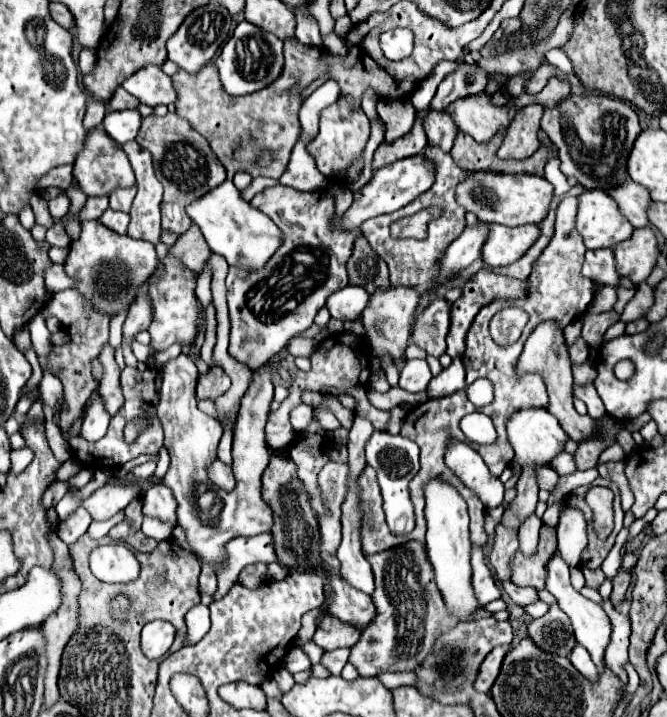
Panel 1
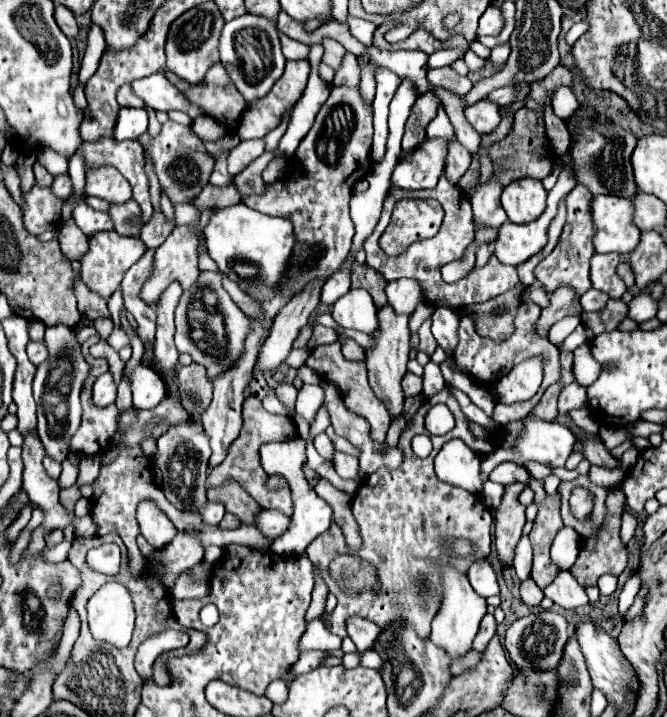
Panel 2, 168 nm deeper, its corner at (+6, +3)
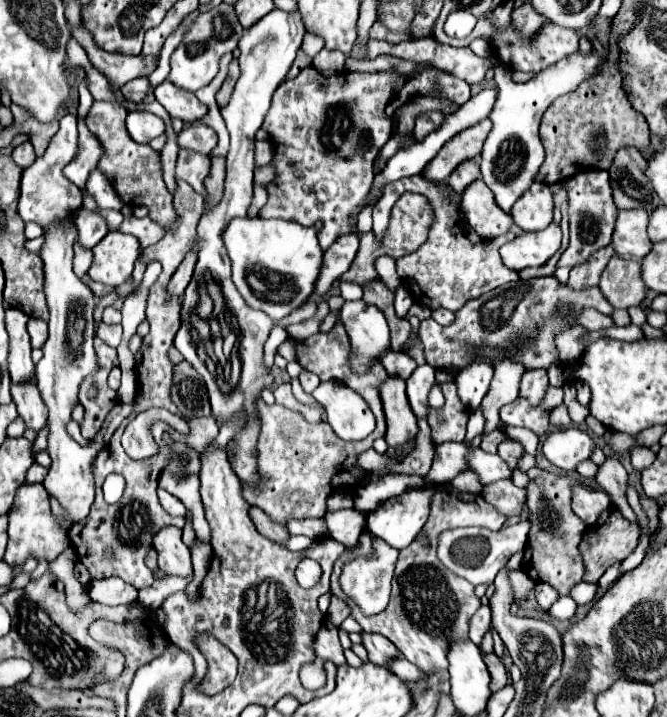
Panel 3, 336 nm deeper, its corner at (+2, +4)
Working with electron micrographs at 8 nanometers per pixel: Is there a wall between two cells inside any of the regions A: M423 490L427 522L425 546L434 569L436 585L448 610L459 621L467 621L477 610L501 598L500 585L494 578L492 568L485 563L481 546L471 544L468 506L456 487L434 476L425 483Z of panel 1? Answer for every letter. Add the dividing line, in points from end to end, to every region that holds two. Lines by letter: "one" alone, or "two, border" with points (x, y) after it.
A: two, border (471, 544), (470, 582), (473, 595), (481, 607)

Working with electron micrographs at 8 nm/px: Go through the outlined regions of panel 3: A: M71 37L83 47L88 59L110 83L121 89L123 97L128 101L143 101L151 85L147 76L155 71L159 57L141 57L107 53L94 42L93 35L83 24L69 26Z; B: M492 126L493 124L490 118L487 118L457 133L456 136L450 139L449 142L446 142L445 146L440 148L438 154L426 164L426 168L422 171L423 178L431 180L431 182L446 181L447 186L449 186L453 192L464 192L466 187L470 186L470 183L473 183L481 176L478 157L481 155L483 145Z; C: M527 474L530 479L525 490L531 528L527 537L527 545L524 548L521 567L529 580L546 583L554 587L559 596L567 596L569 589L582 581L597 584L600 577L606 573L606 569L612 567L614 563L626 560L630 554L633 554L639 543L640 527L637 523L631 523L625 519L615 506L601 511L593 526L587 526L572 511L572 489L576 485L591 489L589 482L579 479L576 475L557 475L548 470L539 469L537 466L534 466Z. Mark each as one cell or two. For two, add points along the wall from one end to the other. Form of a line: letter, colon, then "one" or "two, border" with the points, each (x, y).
A: two, border (146, 77), (131, 79), (121, 88)
B: two, border (477, 158), (466, 158), (453, 170), (446, 180)
C: two, border (587, 526), (583, 530), (578, 543), (578, 552), (584, 568), (582, 580)

